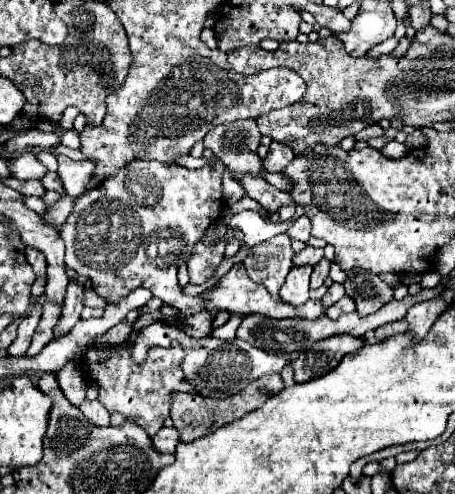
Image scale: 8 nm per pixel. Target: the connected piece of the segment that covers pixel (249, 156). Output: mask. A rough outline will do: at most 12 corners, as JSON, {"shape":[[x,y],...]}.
{"shape":[[255,120],[221,124],[203,138],[231,172],[261,176]]}

